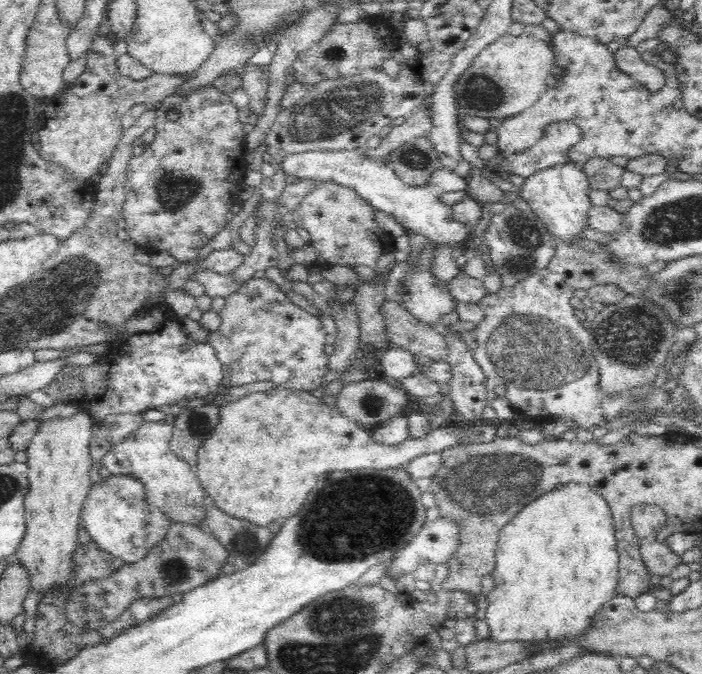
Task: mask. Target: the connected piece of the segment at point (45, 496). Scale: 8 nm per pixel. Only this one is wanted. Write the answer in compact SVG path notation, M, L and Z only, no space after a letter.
M84 409L71 417L42 420L38 434L26 448L29 479L29 491L24 503L26 528L19 547L7 560L10 564L19 562L28 571L30 590L45 594L52 588L66 586L68 580L74 576L72 554L78 548L81 510L92 486L90 469L94 459L91 457L89 444L93 437L93 426L97 423Z

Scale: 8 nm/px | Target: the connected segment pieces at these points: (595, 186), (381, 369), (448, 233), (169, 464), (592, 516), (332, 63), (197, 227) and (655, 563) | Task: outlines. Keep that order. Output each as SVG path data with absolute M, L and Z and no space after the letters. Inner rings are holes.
M590 158L581 164L582 170L588 177L591 190L602 190L609 193L620 188L620 178L626 172L623 166L612 163L608 158Z
M392 345L392 348L382 353L382 356L378 358L377 368L376 375L391 376L397 380L421 374L422 370L422 367L416 364L414 354L396 345Z
M365 148L291 154L284 157L276 167L299 179L314 179L320 183L330 181L354 189L356 195L366 200L376 211L391 215L408 232L428 238L435 247L452 247L455 252L465 251L468 259L479 248L475 230L455 220L451 206L444 204L440 196L432 194L426 185L413 187L404 184L395 170L384 163L384 158L365 156Z
M165 421L142 422L140 428L130 432L102 458L103 465L112 476L132 476L142 483L142 493L150 504L158 507L172 523L201 525L206 518L208 498L201 487L196 470L170 450L169 440L173 426Z
M571 483L554 488L522 508L500 530L492 572L495 585L487 594L485 622L490 628L488 638L494 642L531 642L540 646L544 642L566 642L584 634L602 606L618 596L620 553L615 534L607 500L588 485Z
M379 14L348 24L335 22L320 42L298 55L292 66L295 80L311 88L314 84L328 78L356 76L366 68L383 70L382 62L386 58L392 58L392 54L403 44L397 34L398 30L387 26L383 18L383 15Z
M214 85L200 86L200 88L192 90L188 96L172 95L166 97L156 105L156 122L154 127L157 130L154 140L149 144L148 148L139 156L133 157L128 165L127 181L125 184L125 202L122 210L121 218L126 221L125 230L130 235L130 239L140 249L145 250L149 254L168 252L176 261L189 262L196 259L198 252L203 248L212 237L221 231L228 230L228 212L231 208L240 202L239 186L244 186L244 175L247 171L246 150L243 148L243 140L246 136L248 126L238 119L238 107L234 106L229 99L229 95L222 93L216 89ZM168 110L178 110L180 118L176 121L170 121L166 118Z
M640 504L631 510L631 523L639 538L639 551L652 574L668 576L682 564L680 555L659 541L659 532L667 523L665 512L656 504Z

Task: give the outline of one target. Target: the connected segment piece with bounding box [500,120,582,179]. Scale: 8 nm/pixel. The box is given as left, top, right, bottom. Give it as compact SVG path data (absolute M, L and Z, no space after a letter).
M569 120L552 122L544 128L542 138L530 148L513 154L500 151L500 155L508 163L506 166L508 175L518 174L526 179L550 166L572 162L572 159L568 157L568 152L580 141L581 137L582 129L577 124Z

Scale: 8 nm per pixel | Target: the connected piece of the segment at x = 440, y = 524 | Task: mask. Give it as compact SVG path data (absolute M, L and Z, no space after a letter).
M438 517L426 523L420 532L390 560L385 574L394 580L402 574L413 574L420 564L447 563L460 546L460 525Z

